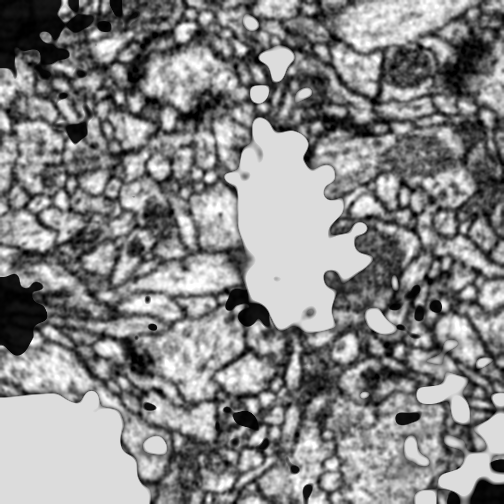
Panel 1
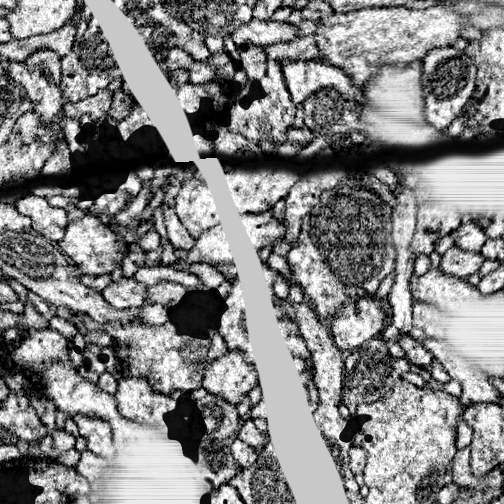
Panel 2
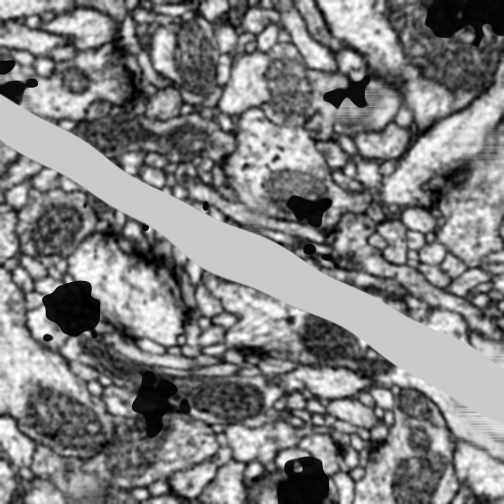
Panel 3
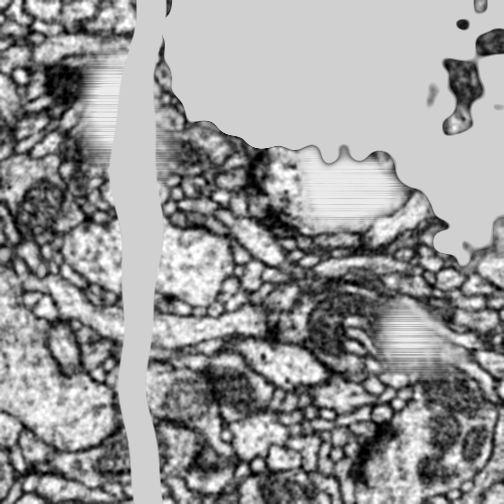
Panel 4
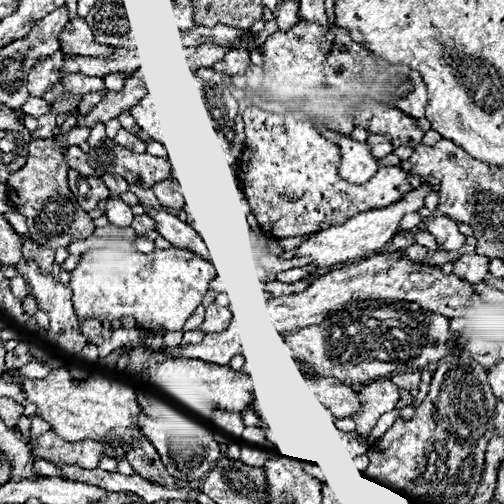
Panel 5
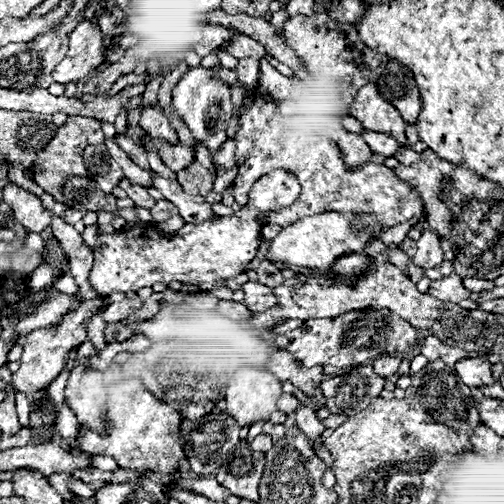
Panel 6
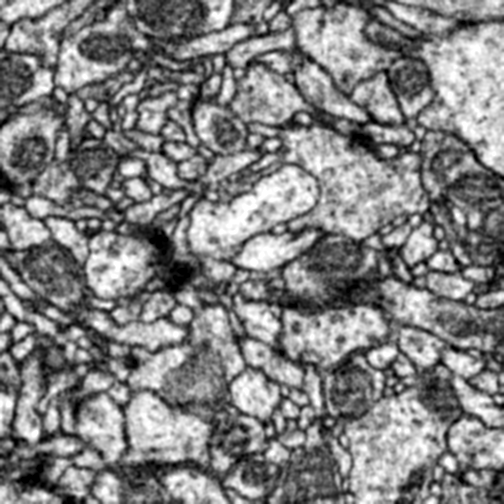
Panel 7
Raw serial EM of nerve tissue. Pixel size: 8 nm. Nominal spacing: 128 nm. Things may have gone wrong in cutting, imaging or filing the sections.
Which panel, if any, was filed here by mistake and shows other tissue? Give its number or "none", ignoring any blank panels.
none

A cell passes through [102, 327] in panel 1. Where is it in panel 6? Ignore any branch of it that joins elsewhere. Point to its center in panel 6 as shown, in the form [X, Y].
[204, 302]

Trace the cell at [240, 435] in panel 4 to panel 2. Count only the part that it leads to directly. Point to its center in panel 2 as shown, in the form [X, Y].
[231, 377]

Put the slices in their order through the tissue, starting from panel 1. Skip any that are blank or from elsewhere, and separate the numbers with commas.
1, 2, 7, 6, 5, 4, 3

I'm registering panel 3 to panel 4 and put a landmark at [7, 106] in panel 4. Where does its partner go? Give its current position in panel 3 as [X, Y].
[34, 97]

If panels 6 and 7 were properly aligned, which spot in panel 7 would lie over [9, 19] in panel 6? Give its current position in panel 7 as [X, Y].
[13, 18]

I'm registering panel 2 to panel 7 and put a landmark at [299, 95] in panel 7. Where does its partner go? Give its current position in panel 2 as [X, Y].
[304, 113]

